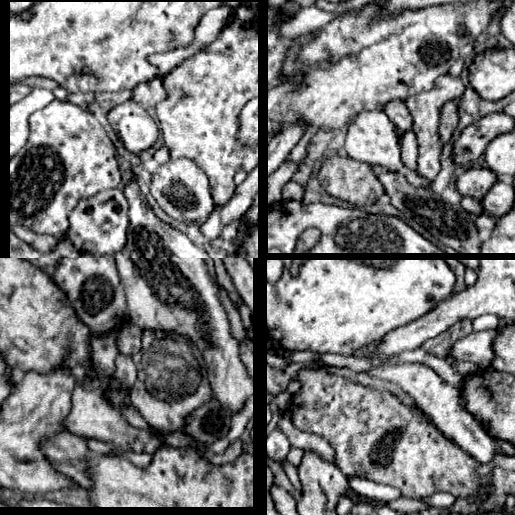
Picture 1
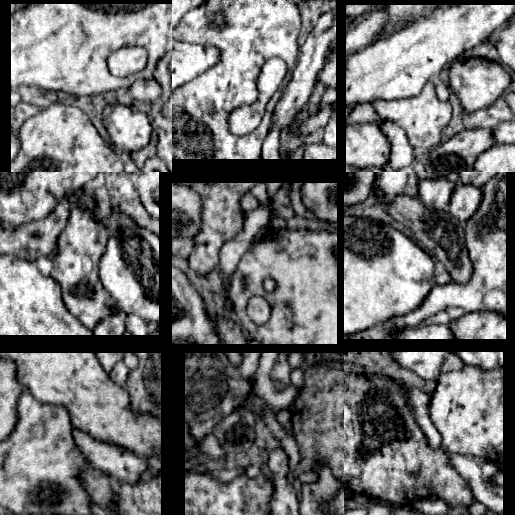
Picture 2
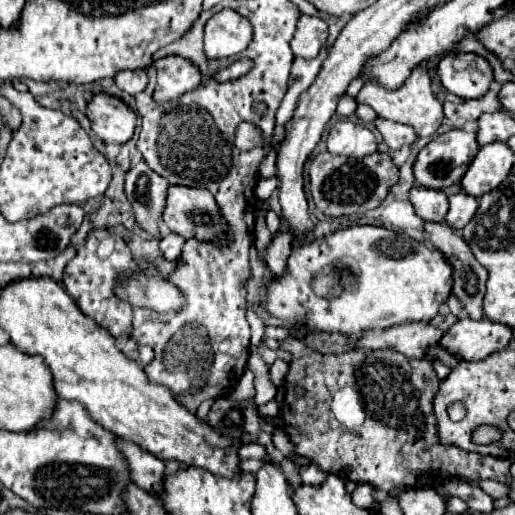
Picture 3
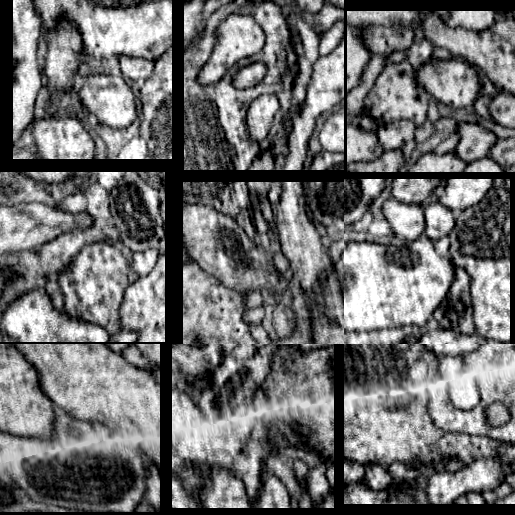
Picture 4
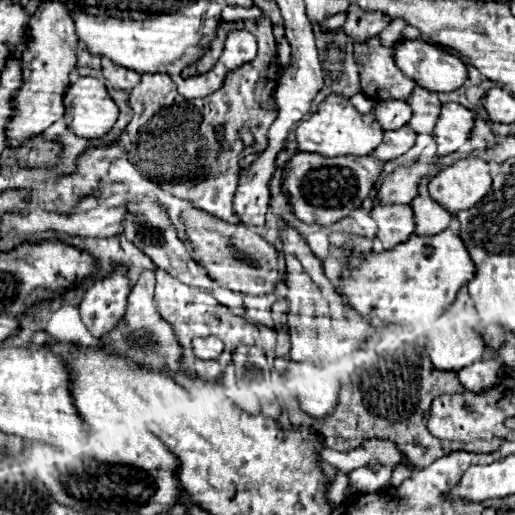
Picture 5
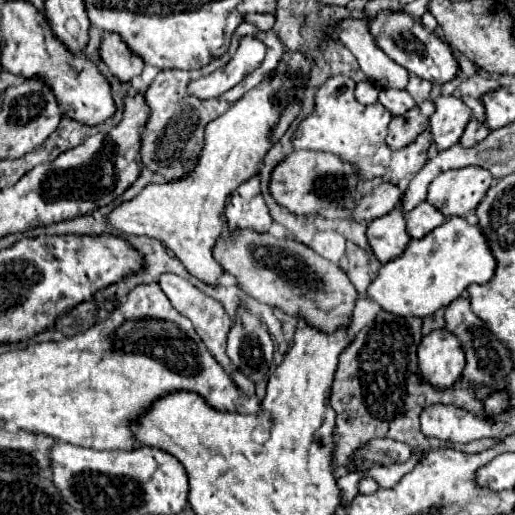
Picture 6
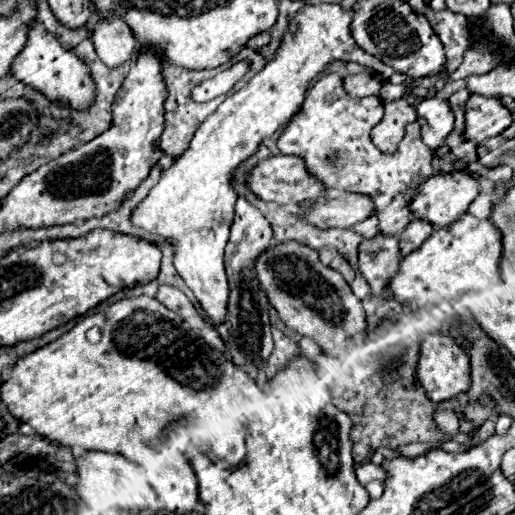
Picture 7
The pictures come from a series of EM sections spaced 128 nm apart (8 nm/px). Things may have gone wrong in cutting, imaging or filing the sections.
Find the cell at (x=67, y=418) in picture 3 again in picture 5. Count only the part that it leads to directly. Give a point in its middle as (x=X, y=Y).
(x=128, y=474)

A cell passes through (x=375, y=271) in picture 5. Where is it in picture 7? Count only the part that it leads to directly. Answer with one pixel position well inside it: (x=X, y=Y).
(x=464, y=256)

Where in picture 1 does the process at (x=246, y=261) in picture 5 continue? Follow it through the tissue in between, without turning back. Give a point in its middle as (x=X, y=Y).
(x=182, y=192)

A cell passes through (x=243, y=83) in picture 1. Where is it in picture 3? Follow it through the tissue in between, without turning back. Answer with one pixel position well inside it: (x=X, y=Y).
(x=200, y=352)

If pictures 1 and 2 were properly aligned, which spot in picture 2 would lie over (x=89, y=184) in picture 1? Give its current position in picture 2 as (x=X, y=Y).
(x=67, y=173)

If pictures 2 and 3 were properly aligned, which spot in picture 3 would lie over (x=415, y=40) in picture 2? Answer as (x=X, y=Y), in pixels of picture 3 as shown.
(x=412, y=36)

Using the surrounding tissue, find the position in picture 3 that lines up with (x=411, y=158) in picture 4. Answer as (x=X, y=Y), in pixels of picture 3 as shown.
(x=414, y=146)

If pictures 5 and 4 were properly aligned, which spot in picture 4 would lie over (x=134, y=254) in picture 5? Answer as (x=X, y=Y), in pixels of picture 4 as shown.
(x=127, y=252)

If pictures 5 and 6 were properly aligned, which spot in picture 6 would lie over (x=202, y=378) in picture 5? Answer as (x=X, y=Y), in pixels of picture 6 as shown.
(x=207, y=374)

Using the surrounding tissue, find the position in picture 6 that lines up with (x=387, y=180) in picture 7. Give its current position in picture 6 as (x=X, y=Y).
(x=391, y=177)

